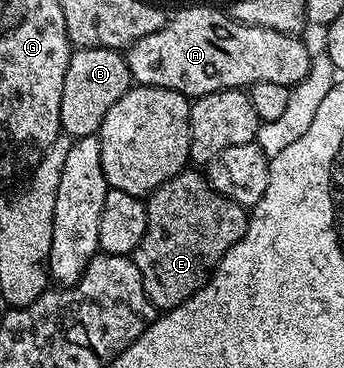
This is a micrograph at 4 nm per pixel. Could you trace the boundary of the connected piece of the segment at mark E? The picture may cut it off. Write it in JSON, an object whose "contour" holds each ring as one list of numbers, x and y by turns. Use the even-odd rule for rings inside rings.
{"contour":[[194,167,183,169,181,173,168,179,159,189,149,194,146,214,148,223,144,227,144,239,140,239,138,248,134,250,132,256,136,267,140,267,140,279,144,283,144,291,158,311,175,309,177,305,196,295,196,291,204,288,226,252,244,235,248,220,247,206,217,193,210,186,210,179,205,172]]}

